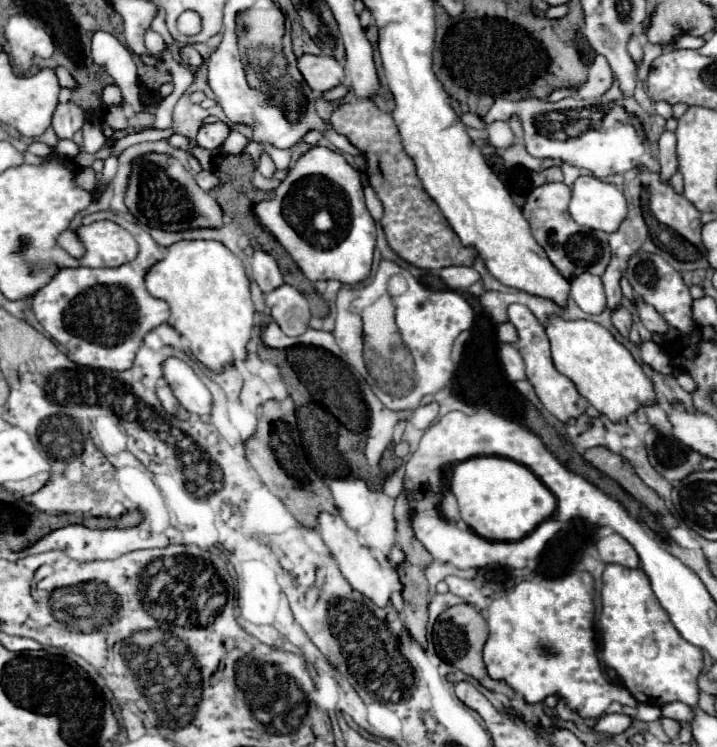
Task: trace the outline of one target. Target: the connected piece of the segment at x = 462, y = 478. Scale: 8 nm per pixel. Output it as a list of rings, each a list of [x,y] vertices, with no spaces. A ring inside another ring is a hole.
[[[472,457],[454,465],[450,491],[458,499],[462,521],[488,541],[520,541],[556,509],[552,491],[528,467],[504,457]]]

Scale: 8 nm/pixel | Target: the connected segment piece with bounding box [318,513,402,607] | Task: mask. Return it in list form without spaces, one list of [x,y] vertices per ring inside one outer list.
[[[320,513],[320,515],[318,515],[318,529],[320,529],[320,535],[322,535],[326,547],[330,549],[332,559],[336,561],[336,565],[338,565],[340,573],[346,577],[346,581],[348,581],[356,591],[360,591],[364,597],[372,599],[378,607],[386,607],[386,605],[390,603],[392,593],[402,589],[396,571],[392,571],[390,567],[382,569],[380,563],[370,555],[370,551],[368,551],[364,545],[360,545],[358,535],[344,523],[342,517],[332,515],[332,513]]]

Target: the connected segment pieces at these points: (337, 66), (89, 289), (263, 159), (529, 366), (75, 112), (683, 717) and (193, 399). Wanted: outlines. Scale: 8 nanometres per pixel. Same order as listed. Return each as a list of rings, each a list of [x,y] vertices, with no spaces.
[[[302,55],[298,59],[298,69],[306,83],[314,91],[330,91],[344,83],[344,67],[338,59],[326,55]]]
[[[98,211],[82,219],[82,223],[92,223],[98,219],[110,219],[126,227],[140,245],[140,255],[126,265],[114,269],[64,269],[60,271],[44,289],[40,289],[32,299],[32,311],[46,333],[68,349],[68,359],[78,365],[94,369],[126,371],[134,363],[134,355],[144,339],[144,335],[168,321],[168,303],[148,295],[144,287],[144,271],[164,257],[164,249],[138,225],[124,223],[122,217],[112,211]]]
[[[262,153],[260,156],[258,170],[267,178],[272,177],[276,171],[274,163],[266,153]]]
[[[510,305],[508,307],[508,317],[510,317],[510,323],[518,329],[520,341],[516,343],[516,349],[520,351],[522,359],[526,361],[526,377],[534,385],[534,389],[536,389],[542,405],[552,415],[556,415],[560,421],[564,421],[564,423],[571,418],[578,418],[581,414],[585,413],[586,406],[584,405],[584,399],[576,391],[576,385],[566,375],[562,375],[562,373],[556,371],[556,367],[552,363],[552,357],[550,357],[550,351],[548,351],[548,337],[544,335],[544,327],[530,313],[530,309],[524,307],[524,305]]]
[[[58,103],[54,115],[52,115],[52,127],[58,135],[58,139],[72,139],[72,135],[82,129],[86,123],[86,113],[74,103]]]
[[[668,703],[668,705],[662,707],[662,715],[684,723],[684,721],[692,719],[692,709],[688,705],[684,705],[684,703]]]
[[[168,357],[162,363],[162,373],[172,393],[176,395],[176,399],[186,411],[196,413],[200,417],[210,415],[210,409],[212,409],[210,391],[206,389],[206,385],[200,381],[200,377],[192,371],[188,363],[176,357]]]

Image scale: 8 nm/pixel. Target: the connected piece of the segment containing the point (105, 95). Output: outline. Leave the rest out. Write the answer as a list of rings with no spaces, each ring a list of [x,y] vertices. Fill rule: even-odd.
[[[116,85],[104,87],[104,91],[102,91],[102,101],[104,101],[106,105],[118,105],[118,103],[122,103],[122,93],[120,93],[120,89],[118,89]]]

